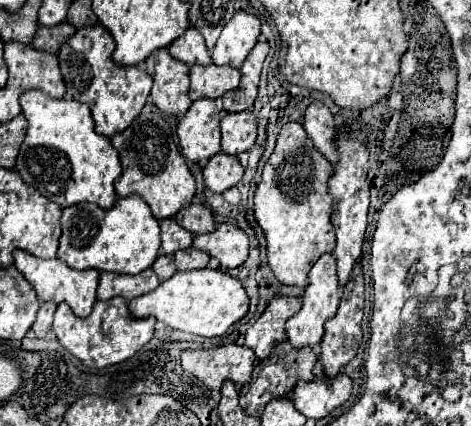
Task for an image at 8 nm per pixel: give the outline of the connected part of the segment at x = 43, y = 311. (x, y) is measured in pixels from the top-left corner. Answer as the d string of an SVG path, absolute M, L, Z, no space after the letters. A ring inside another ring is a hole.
M43 303L39 307L39 313L37 313L37 321L33 323L31 331L35 333L35 337L45 337L47 331L51 329L51 323L53 323L53 313L57 309L57 303Z

